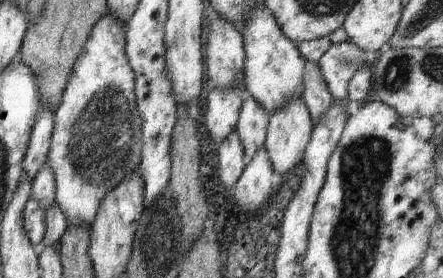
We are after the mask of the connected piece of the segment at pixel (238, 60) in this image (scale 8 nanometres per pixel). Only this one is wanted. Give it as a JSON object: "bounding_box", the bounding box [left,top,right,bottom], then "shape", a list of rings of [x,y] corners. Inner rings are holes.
{"bounding_box":[205,16,244,89],"shape":[[[219,16],[212,18],[207,36],[205,64],[213,89],[226,89],[244,80],[244,40],[234,24]]]}

